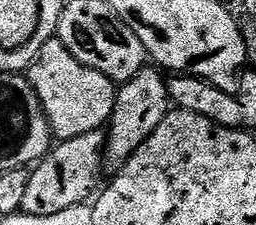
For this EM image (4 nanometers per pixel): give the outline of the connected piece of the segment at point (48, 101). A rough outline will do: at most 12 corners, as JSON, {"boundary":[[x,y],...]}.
{"boundary":[[57,39],[29,80],[63,143],[102,130],[116,82]]}

